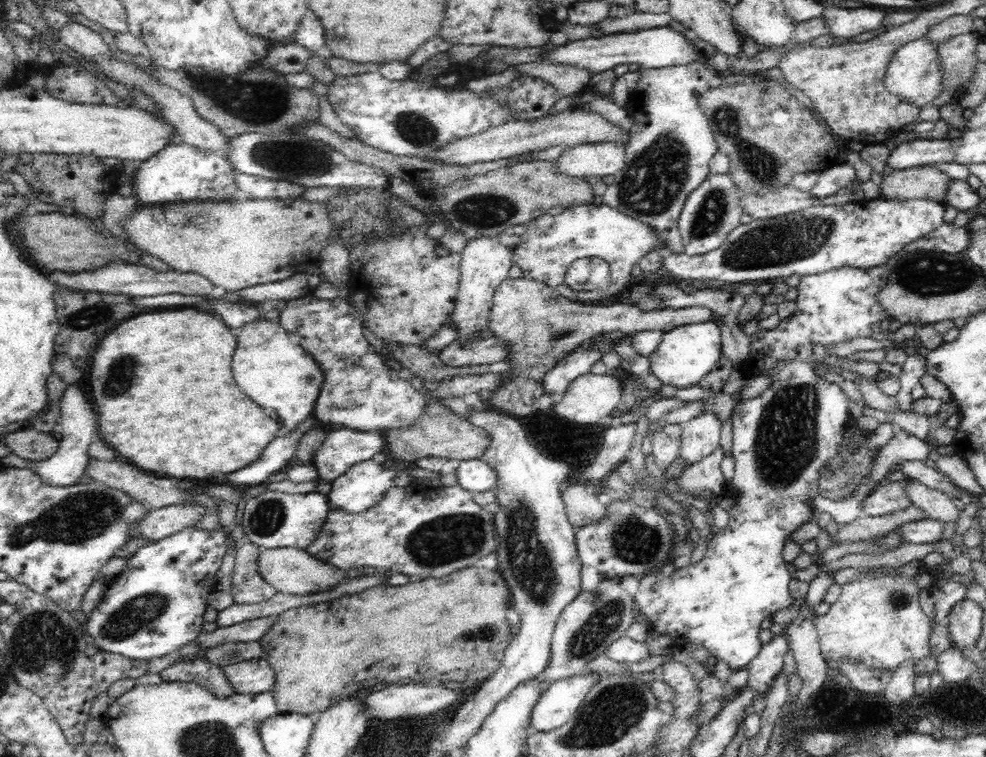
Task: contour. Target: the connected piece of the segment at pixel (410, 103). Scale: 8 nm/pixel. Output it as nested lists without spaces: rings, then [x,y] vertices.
[[[365,72],[364,74],[339,76],[327,84],[327,98],[332,110],[338,115],[342,123],[352,130],[355,138],[379,148],[390,154],[400,156],[420,156],[431,153],[438,147],[466,135],[484,132],[492,126],[502,126],[505,122],[516,121],[507,106],[493,102],[491,98],[477,98],[469,90],[442,90],[432,88],[423,82],[416,82],[410,78],[404,80],[388,80],[380,72]]]

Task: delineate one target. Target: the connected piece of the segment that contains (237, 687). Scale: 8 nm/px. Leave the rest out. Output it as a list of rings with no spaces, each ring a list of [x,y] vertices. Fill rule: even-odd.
[[[248,659],[223,669],[236,694],[262,694],[270,691],[276,682],[275,670],[266,659]]]

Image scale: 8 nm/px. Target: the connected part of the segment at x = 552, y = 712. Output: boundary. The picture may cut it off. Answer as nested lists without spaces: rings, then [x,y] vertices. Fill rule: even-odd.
[[[586,670],[576,676],[560,679],[547,685],[529,714],[530,726],[538,732],[550,732],[550,730],[560,728],[566,720],[574,719],[577,709],[582,704],[591,686],[603,676],[597,672]]]

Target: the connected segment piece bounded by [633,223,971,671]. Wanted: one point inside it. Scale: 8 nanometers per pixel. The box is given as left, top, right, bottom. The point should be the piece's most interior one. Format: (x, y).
(782, 439)

